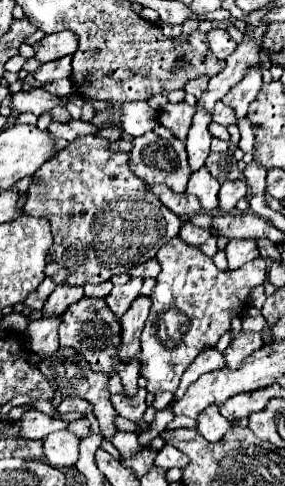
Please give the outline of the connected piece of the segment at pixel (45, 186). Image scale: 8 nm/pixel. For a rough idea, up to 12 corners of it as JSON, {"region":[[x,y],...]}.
{"region":[[94,134],[40,170],[44,272],[102,284],[156,256],[182,220]]}

